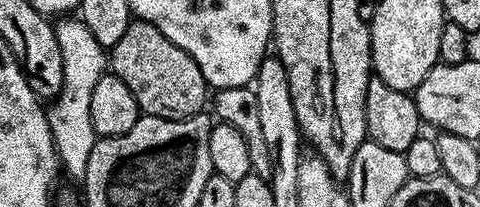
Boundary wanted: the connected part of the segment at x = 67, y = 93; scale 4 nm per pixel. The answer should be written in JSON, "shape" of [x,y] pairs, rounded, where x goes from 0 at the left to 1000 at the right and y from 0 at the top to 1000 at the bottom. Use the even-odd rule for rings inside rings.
{"shape":[[[123,87],[113,111],[113,155],[131,300],[131,420],[94,522],[96,580],[127,821],[171,874],[177,870],[183,758],[192,758],[200,686],[190,541],[192,444],[208,372],[225,343],[225,246],[208,217],[208,198],[200,198],[200,179],[192,179],[192,140],[183,140],[183,121],[175,121],[169,87]]]}

